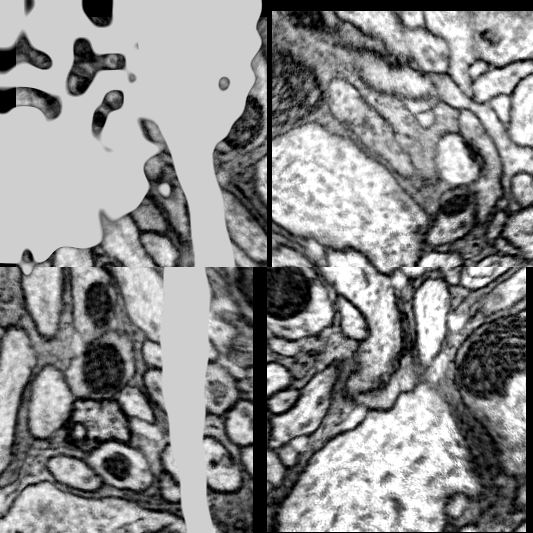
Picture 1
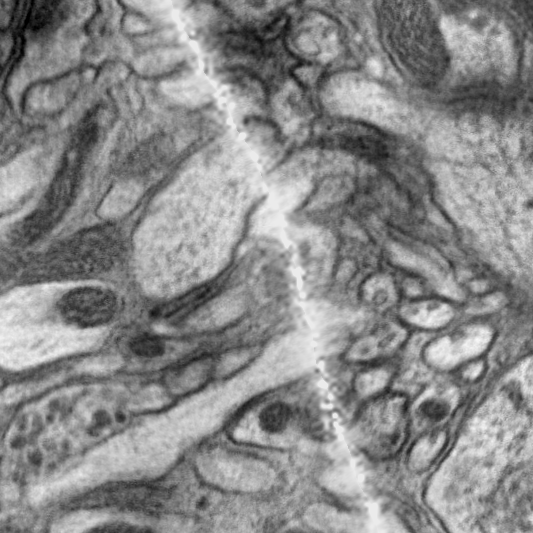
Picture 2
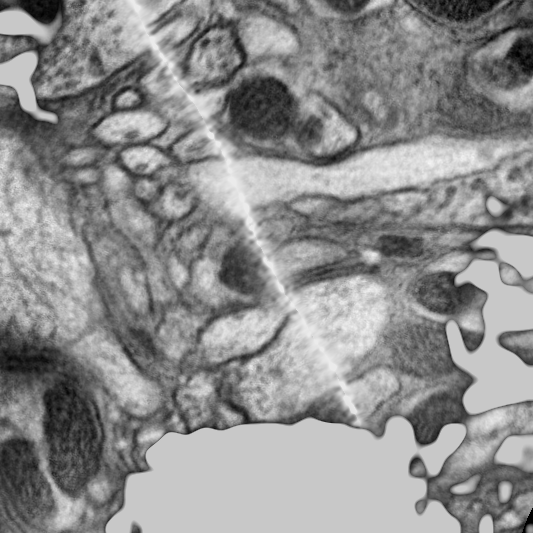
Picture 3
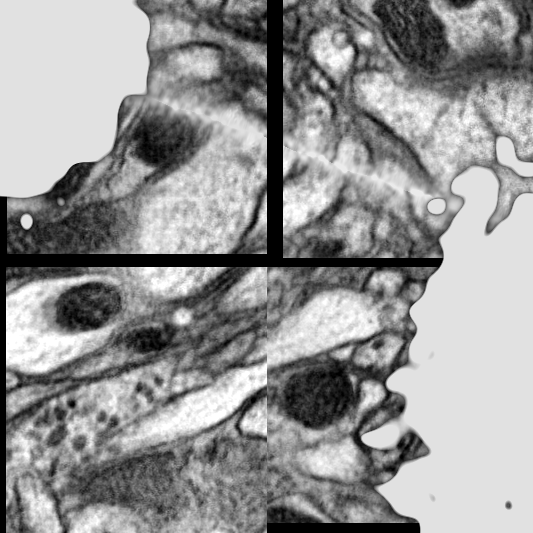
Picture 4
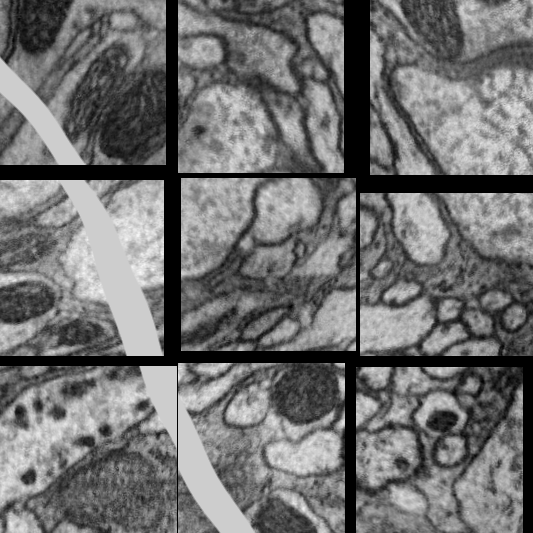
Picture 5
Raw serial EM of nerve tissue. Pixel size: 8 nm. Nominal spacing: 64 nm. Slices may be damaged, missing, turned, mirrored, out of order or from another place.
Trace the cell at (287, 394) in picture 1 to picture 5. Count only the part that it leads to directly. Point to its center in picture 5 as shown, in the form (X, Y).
(449, 310)

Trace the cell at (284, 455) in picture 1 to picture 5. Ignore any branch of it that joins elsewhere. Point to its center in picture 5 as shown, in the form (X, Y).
(494, 301)

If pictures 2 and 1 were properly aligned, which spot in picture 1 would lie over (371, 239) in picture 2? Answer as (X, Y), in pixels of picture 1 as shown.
(331, 365)

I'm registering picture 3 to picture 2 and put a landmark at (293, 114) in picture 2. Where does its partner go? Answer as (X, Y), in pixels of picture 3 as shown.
(200, 400)

